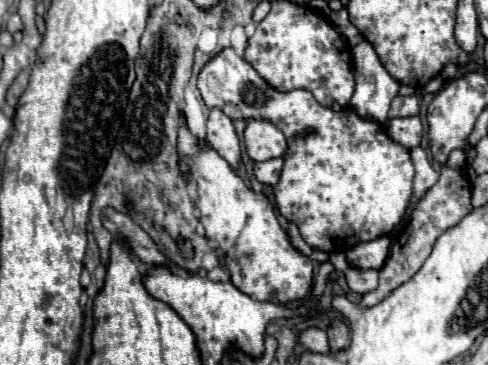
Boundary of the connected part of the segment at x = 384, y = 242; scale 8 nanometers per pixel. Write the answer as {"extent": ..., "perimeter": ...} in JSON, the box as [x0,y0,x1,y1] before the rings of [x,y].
{"extent":[347,236,391,270],"perimeter":[[[381,236],[371,242],[361,242],[357,244],[357,248],[351,248],[347,252],[347,262],[349,266],[359,270],[371,270],[371,268],[381,270],[389,256],[389,246],[391,246],[389,236]]]}

